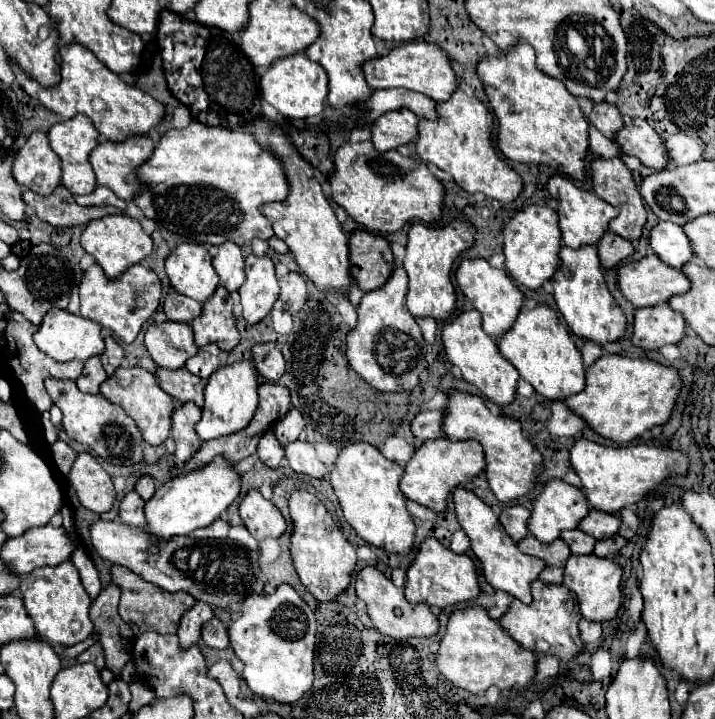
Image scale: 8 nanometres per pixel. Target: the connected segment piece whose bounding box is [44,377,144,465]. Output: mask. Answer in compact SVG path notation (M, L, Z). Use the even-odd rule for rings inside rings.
M46 379L46 391L52 397L52 403L58 405L64 413L62 427L70 439L84 443L94 449L94 453L114 465L134 465L144 461L144 439L136 421L124 413L120 405L110 403L100 393L90 395L82 393L74 381L64 379Z

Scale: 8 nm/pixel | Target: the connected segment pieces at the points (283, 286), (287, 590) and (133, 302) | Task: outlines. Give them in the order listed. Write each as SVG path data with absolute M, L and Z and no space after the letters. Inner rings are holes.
M288 273L280 279L280 297L274 303L274 309L296 315L306 303L306 281L300 273Z
M280 585L274 595L252 595L242 603L242 617L228 625L230 647L244 663L244 681L248 689L260 697L274 697L278 703L298 701L314 681L314 649L316 649L316 617L302 597L290 587Z
M144 263L132 265L116 281L108 279L100 265L92 265L84 273L78 289L80 289L78 293L80 293L80 303L82 303L80 315L90 319L90 321L94 321L94 323L98 323L100 327L110 329L124 343L132 343L136 339L136 335L140 333L142 325L158 309L160 295L162 295L162 287L160 287L158 275L152 269L148 269Z

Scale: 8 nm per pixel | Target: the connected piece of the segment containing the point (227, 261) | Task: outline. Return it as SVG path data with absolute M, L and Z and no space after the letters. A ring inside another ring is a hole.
M226 241L224 245L218 247L218 255L214 257L214 269L222 281L222 285L234 293L238 291L244 281L246 281L246 275L244 275L244 255L240 251L240 247L232 241Z

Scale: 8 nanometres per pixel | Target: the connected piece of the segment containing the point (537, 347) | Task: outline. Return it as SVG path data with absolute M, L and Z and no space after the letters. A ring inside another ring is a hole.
M538 305L534 309L524 307L514 327L500 337L498 345L500 353L518 369L520 377L548 401L568 399L570 395L576 395L586 387L582 355L570 339L566 325L546 305Z

